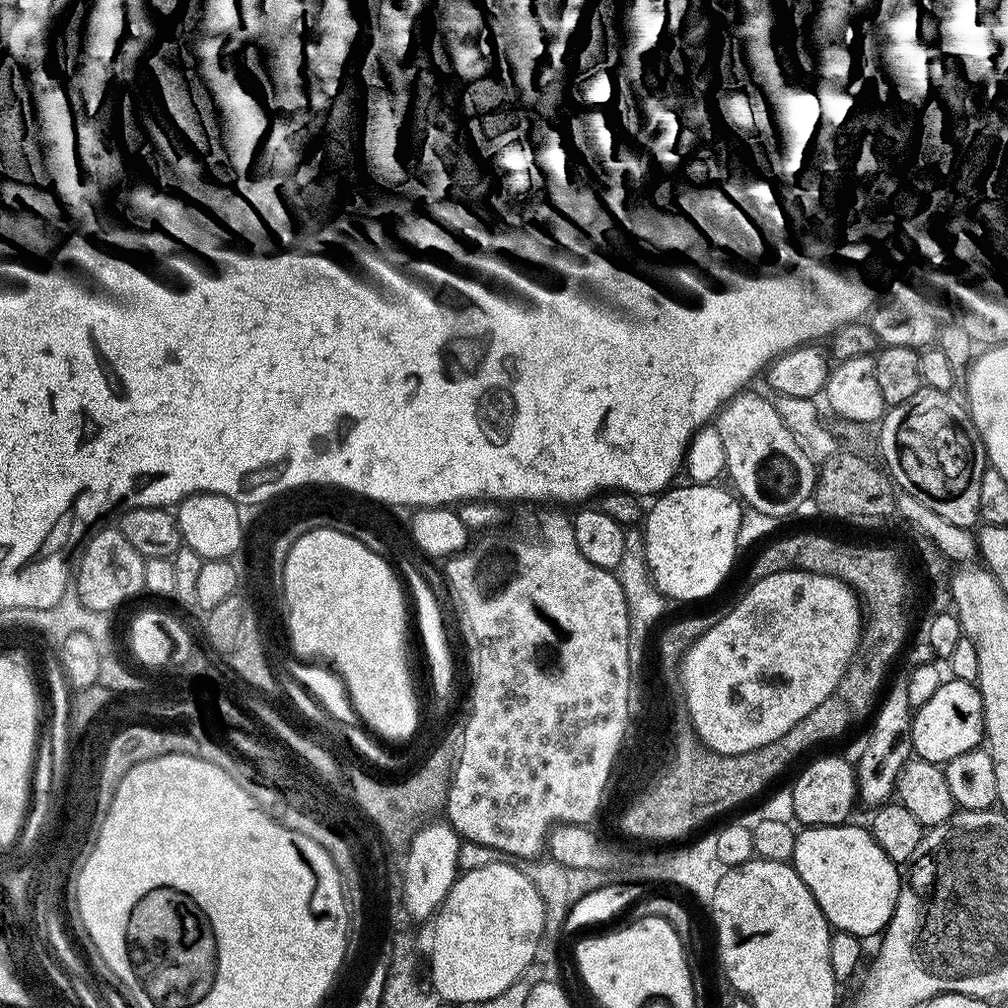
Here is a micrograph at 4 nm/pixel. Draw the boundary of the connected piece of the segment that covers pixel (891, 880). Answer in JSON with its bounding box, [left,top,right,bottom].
[790,822,902,938]

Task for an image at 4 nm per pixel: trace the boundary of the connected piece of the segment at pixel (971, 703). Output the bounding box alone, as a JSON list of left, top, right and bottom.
[912,679,984,764]

